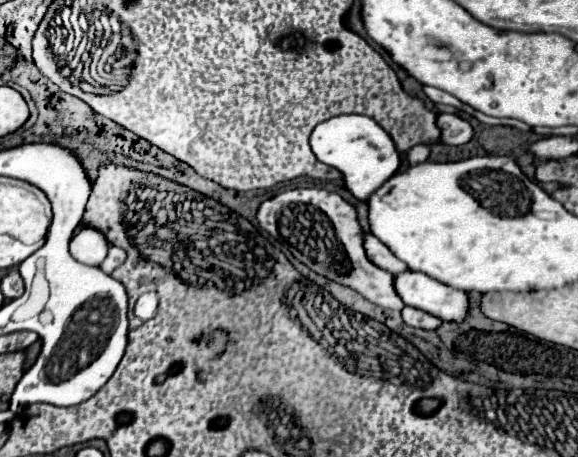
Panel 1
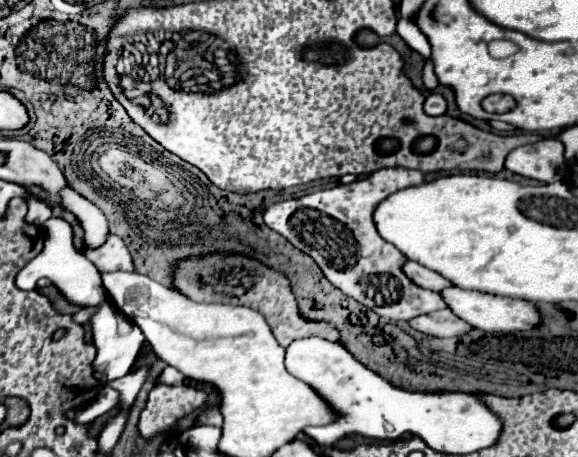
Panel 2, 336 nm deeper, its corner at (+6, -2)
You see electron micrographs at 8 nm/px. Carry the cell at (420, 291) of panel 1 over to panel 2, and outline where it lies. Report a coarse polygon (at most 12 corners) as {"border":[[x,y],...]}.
{"border":[[460,287],[440,291],[456,317],[488,333],[540,323],[530,301]]}

